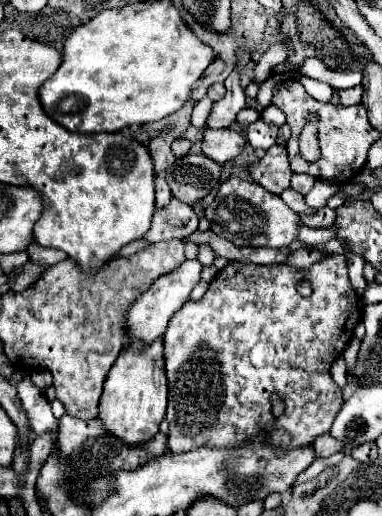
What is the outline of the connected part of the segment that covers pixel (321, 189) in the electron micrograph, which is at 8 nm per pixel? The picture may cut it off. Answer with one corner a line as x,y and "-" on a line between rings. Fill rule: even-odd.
316,180
314,188
306,194
306,204
314,210
324,208
326,202
340,190
338,184
328,184
328,180

